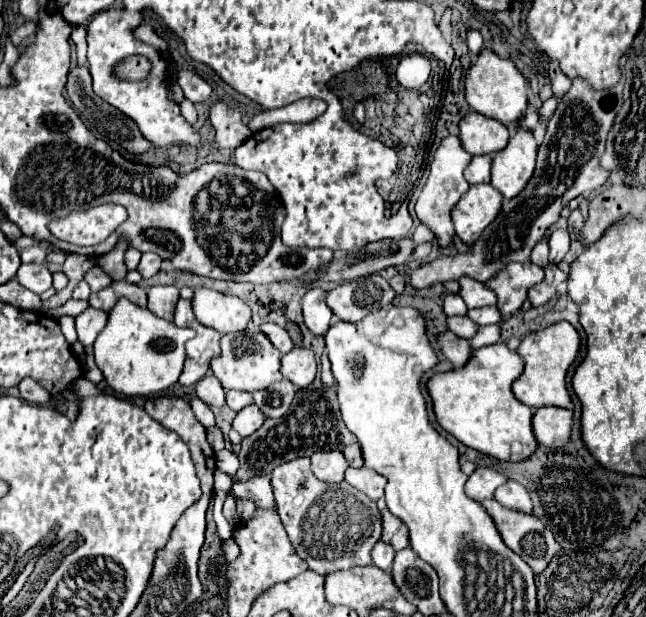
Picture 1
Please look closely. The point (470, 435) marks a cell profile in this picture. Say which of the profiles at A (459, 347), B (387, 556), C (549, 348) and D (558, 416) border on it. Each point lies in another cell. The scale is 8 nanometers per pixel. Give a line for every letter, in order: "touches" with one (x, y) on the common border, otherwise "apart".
A: touches (465, 363)
B: apart
C: touches (516, 379)
D: touches (533, 427)

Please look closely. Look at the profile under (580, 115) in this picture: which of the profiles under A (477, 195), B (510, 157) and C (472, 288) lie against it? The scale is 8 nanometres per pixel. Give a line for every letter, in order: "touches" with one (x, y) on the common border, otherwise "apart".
A: touches (489, 223)
B: touches (529, 179)
C: touches (472, 278)

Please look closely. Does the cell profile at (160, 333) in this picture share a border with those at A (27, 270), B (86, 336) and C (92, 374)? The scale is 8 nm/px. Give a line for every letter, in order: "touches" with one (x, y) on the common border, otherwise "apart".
A: apart
B: touches (102, 330)
C: touches (98, 367)

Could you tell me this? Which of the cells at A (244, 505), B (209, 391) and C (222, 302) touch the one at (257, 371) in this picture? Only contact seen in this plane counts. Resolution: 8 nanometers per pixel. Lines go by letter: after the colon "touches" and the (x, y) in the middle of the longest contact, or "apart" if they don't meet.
A: apart
B: touches (218, 380)
C: touches (236, 332)

